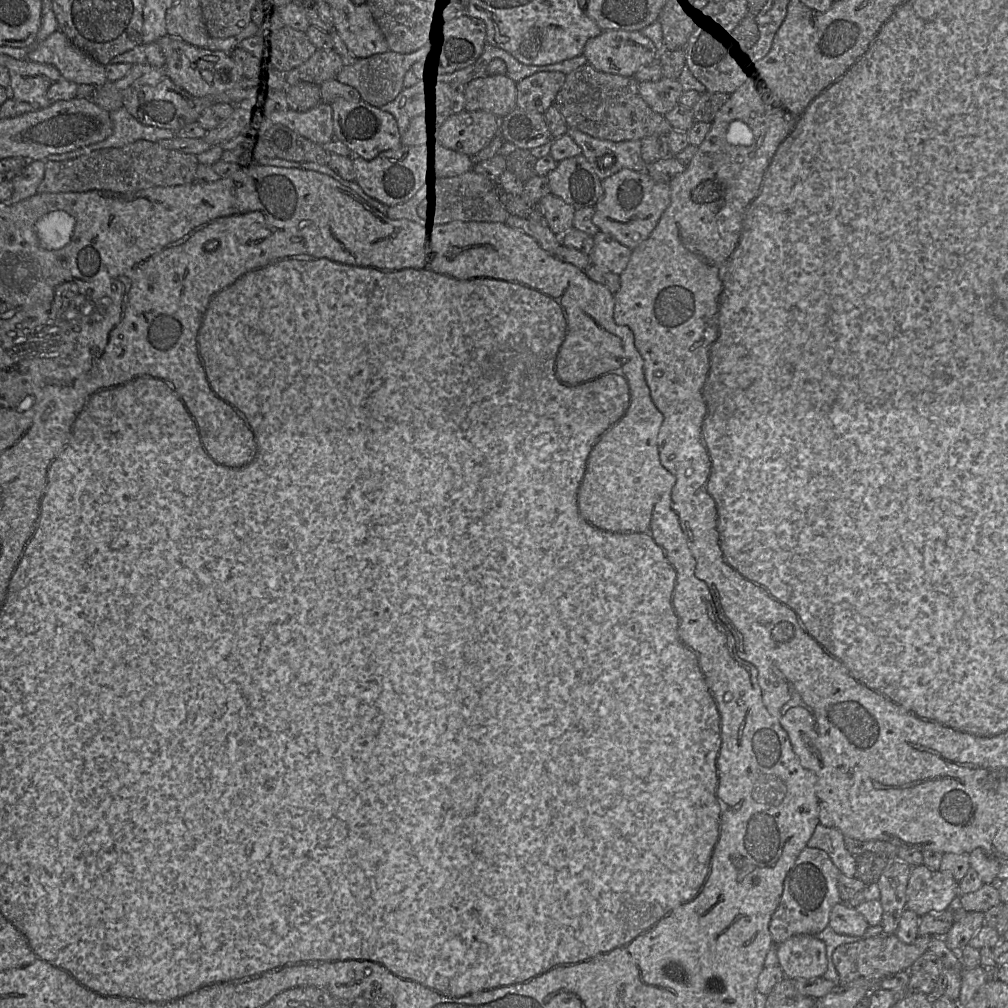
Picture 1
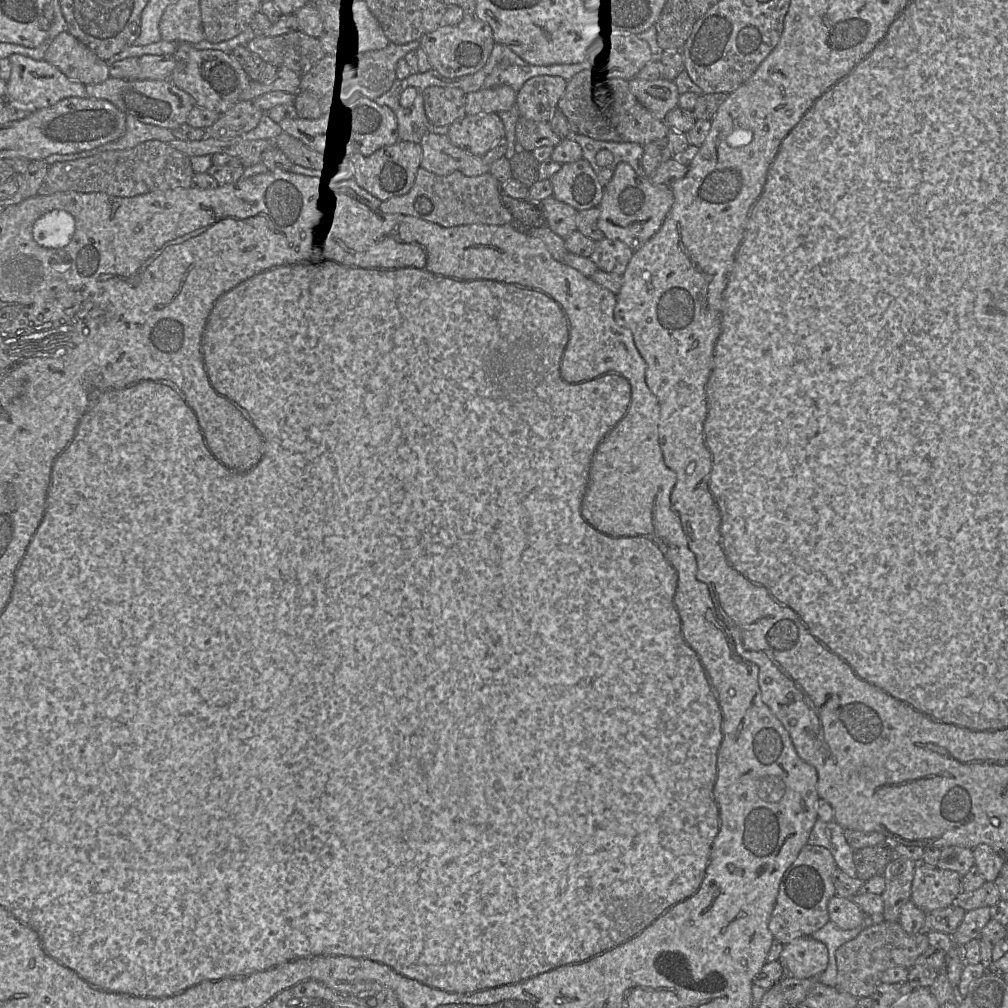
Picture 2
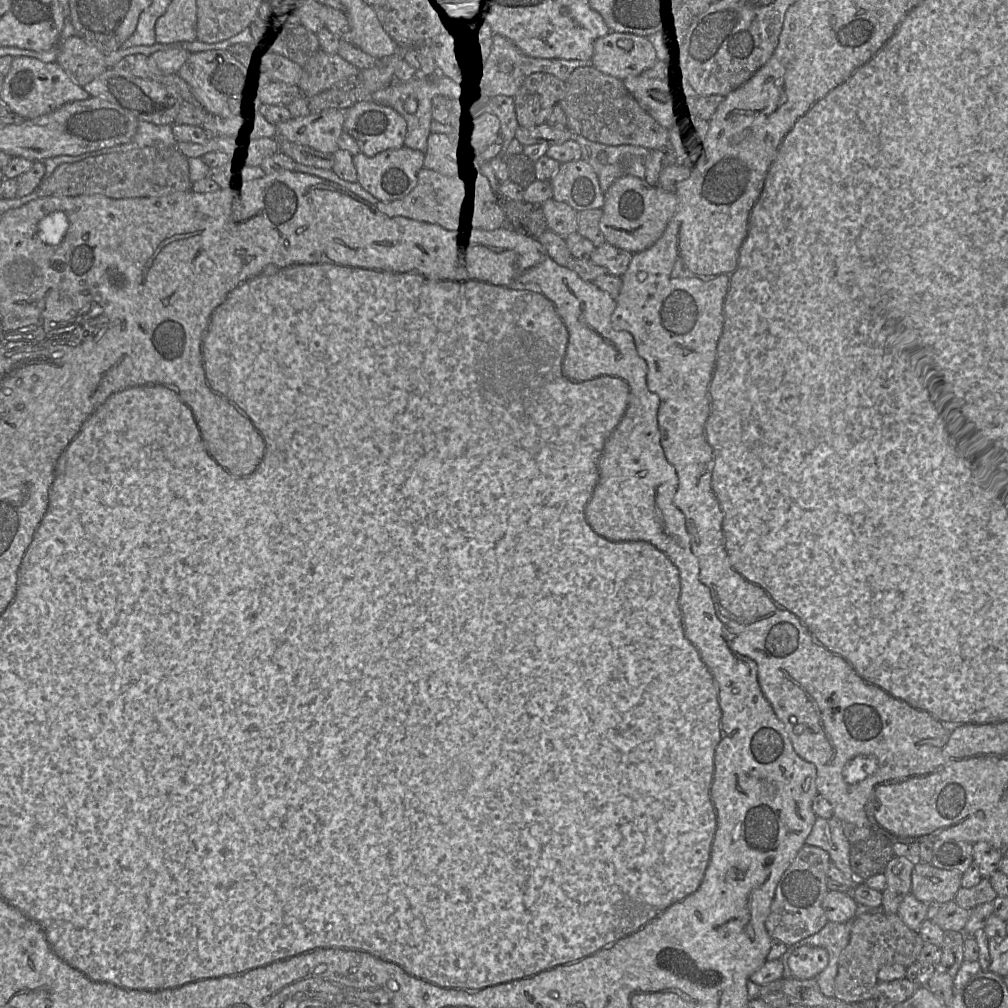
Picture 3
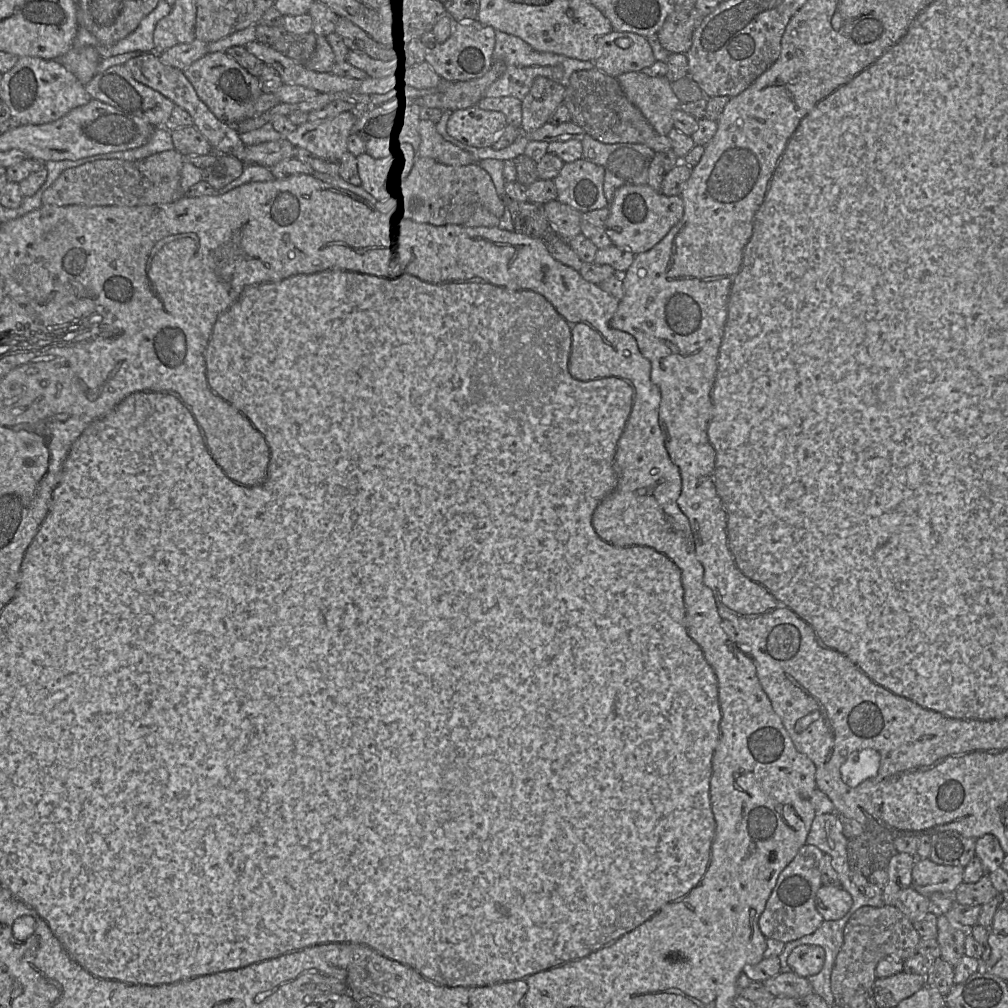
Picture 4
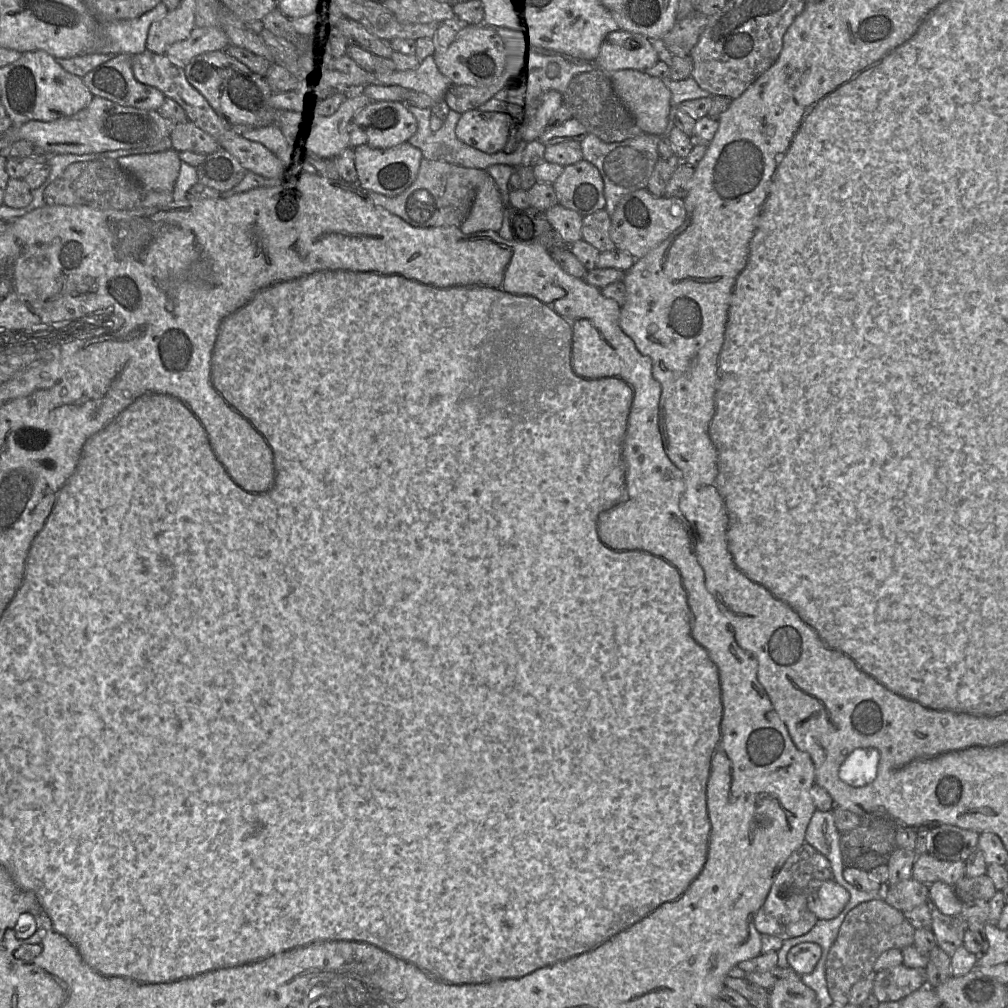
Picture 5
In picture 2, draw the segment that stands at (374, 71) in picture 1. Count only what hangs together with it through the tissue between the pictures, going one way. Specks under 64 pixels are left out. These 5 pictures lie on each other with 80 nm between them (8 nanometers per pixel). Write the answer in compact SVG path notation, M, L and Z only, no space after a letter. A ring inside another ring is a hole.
M420 41L403 45L391 43L383 52L366 56L362 63L353 66L346 83L362 98L377 100L396 82L399 61L404 59L410 51L416 51L419 46Z

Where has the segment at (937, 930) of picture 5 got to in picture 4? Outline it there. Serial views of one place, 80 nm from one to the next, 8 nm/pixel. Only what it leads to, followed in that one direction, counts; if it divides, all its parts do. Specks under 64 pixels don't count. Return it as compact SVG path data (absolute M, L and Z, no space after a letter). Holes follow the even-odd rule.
M938 913L937 929L940 957L954 968L965 955L965 938L968 929L950 922L943 913Z

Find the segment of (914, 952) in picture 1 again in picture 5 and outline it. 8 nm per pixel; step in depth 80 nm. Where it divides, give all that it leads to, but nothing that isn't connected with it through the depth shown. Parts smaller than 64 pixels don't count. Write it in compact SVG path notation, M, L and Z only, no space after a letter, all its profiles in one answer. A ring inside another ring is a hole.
M883 898L862 902L854 907L840 926L826 959L827 987L834 1003L849 1003L854 984L873 977L874 964L883 952L914 945L915 930L904 914Z

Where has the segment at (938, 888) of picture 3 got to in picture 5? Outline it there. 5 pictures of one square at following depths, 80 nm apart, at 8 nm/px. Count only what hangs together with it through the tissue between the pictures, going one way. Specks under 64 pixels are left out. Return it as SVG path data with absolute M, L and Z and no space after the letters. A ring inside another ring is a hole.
M924 853L917 855L914 861L912 878L928 886L937 881L955 886L961 878L966 876L965 871L964 861L943 861L929 853Z

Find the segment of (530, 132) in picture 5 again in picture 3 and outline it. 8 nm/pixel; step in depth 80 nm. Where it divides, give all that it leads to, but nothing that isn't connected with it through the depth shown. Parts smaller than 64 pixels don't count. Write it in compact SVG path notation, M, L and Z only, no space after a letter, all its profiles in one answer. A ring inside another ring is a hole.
M533 73L514 96L517 120L522 127L547 122L555 105L565 93L565 82L548 73Z

